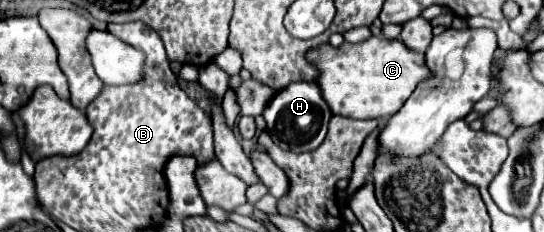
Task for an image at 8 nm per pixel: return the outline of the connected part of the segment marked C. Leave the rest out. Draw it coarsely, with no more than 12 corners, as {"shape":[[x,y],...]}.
{"shape":[[396,39],[306,53],[334,115],[386,119],[424,55]]}

